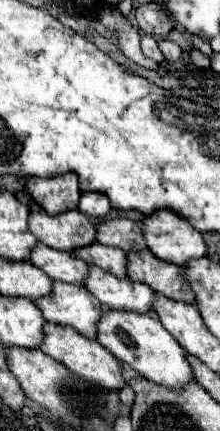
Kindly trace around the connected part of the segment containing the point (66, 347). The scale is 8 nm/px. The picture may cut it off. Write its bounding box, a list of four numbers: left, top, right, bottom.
[39,323,127,389]

